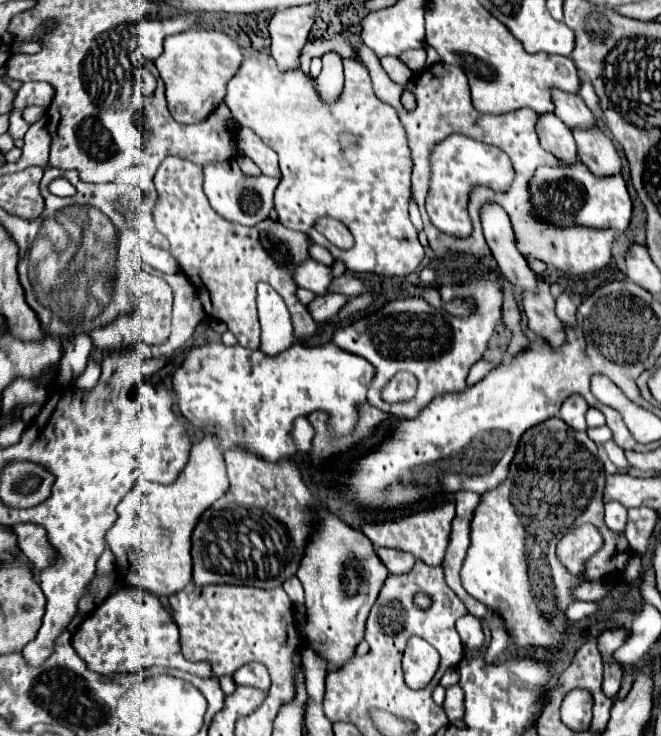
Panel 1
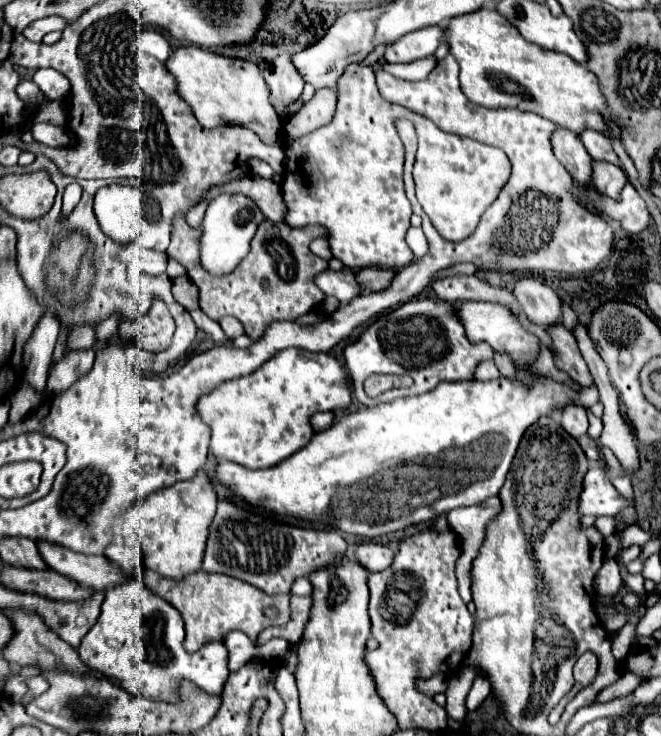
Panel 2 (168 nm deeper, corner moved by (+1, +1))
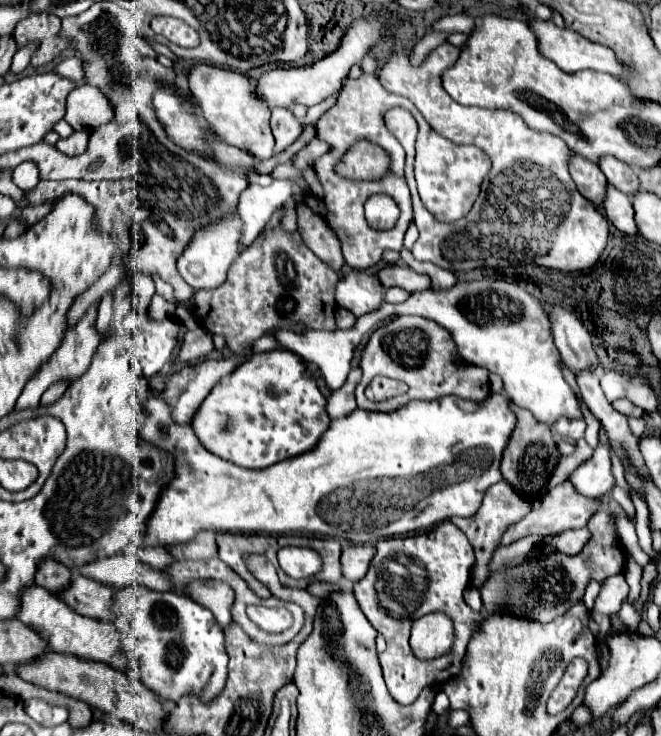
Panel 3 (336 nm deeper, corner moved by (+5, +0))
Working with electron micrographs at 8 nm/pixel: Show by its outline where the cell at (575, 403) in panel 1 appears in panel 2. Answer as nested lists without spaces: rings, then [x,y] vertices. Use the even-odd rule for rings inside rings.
[[[568,406],[568,408],[564,408],[564,412],[562,412],[562,428],[574,438],[586,434],[586,430],[588,430],[586,408],[584,406]]]

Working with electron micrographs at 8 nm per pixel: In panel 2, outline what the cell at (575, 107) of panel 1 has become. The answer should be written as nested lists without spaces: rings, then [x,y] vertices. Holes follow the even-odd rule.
[[[584,130],[584,132],[580,132],[580,140],[594,160],[606,160],[606,162],[620,166],[620,160],[614,154],[614,150],[612,150],[612,146],[604,134],[594,132],[594,130]]]

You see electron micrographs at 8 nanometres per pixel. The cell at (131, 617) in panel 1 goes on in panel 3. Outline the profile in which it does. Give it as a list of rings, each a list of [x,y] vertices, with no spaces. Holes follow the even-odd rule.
[[[142,585],[126,587],[116,591],[116,625],[124,635],[124,651],[134,661],[134,667],[142,675],[142,683],[156,691],[162,699],[166,699],[168,707],[172,707],[184,693],[196,693],[202,701],[214,699],[226,683],[226,665],[228,653],[224,649],[224,633],[222,627],[214,621],[214,615],[202,607],[200,603],[174,593],[174,591],[152,591]]]

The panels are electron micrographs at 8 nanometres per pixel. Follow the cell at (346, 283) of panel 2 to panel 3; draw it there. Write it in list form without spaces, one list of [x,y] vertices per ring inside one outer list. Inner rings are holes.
[[[350,271],[336,285],[336,303],[346,307],[356,317],[380,309],[384,299],[384,287],[376,275],[366,271]]]

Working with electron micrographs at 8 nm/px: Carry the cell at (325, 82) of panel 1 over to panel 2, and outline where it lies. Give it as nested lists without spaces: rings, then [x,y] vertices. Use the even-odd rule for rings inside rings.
[[[320,88],[286,124],[286,140],[296,140],[324,124],[328,124],[334,116],[334,108],[338,102],[336,88]]]

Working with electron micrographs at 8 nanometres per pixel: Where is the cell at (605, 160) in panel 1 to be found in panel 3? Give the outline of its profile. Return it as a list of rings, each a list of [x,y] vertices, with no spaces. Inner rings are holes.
[[[608,185],[608,195],[604,201],[604,211],[608,215],[608,219],[614,223],[616,229],[620,229],[626,235],[638,235],[638,225],[634,221],[634,207],[632,201],[620,193],[618,189],[614,189],[612,185]]]

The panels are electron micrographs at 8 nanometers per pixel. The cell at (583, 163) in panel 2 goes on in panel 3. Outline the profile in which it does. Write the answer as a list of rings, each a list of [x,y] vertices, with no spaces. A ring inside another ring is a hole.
[[[574,155],[570,159],[570,175],[578,187],[578,191],[596,207],[602,207],[602,201],[606,197],[606,177],[600,171],[598,165],[582,159],[580,155]]]

